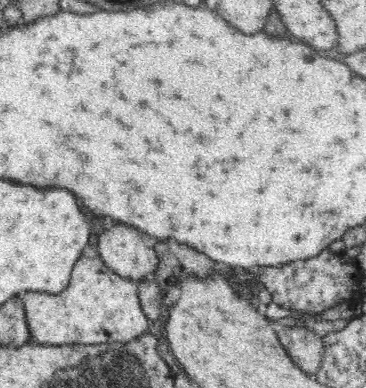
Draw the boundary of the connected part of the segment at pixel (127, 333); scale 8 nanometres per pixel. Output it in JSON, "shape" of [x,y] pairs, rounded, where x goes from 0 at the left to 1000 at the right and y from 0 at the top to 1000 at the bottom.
{"shape":[[[224,660],[180,747],[158,758],[55,758],[87,881],[107,889],[284,889],[358,881],[404,861],[410,825],[383,791],[377,729],[301,696],[279,668]]]}

